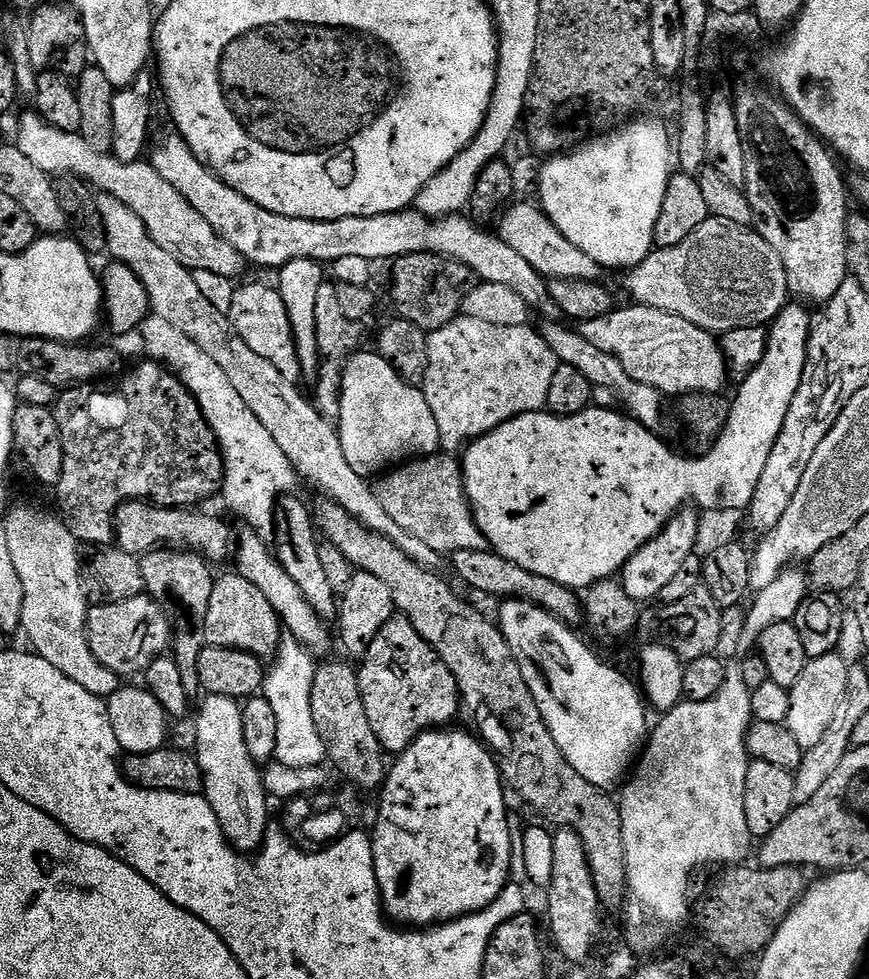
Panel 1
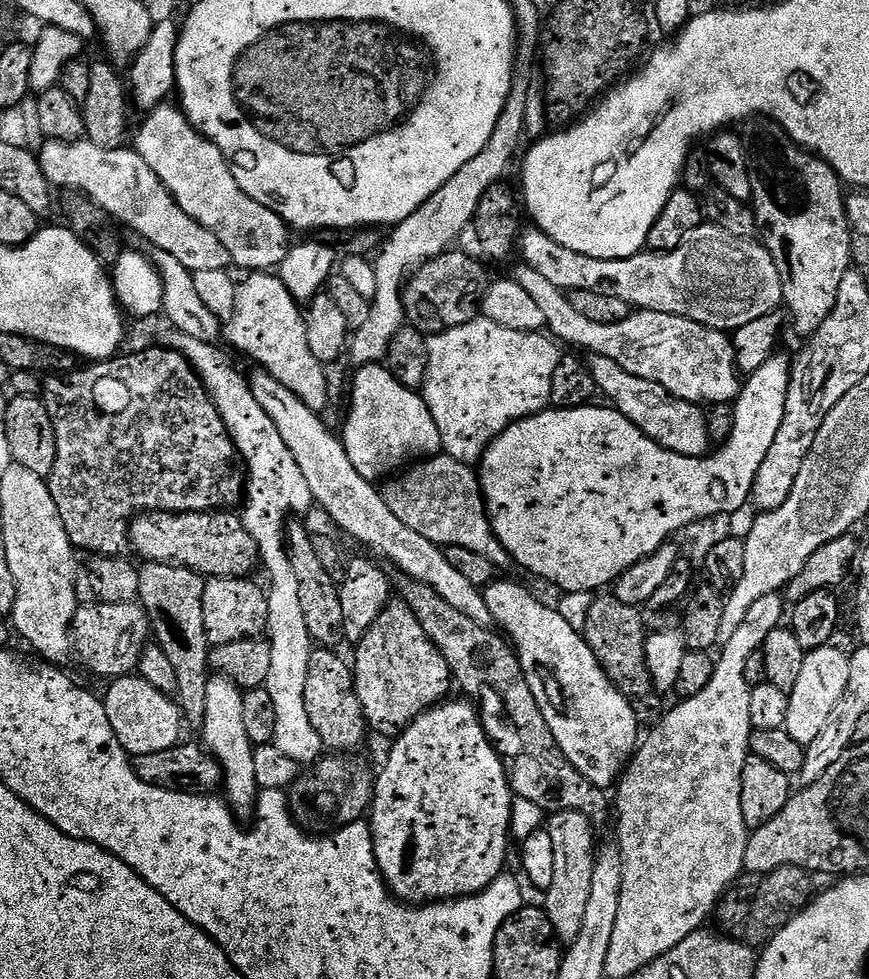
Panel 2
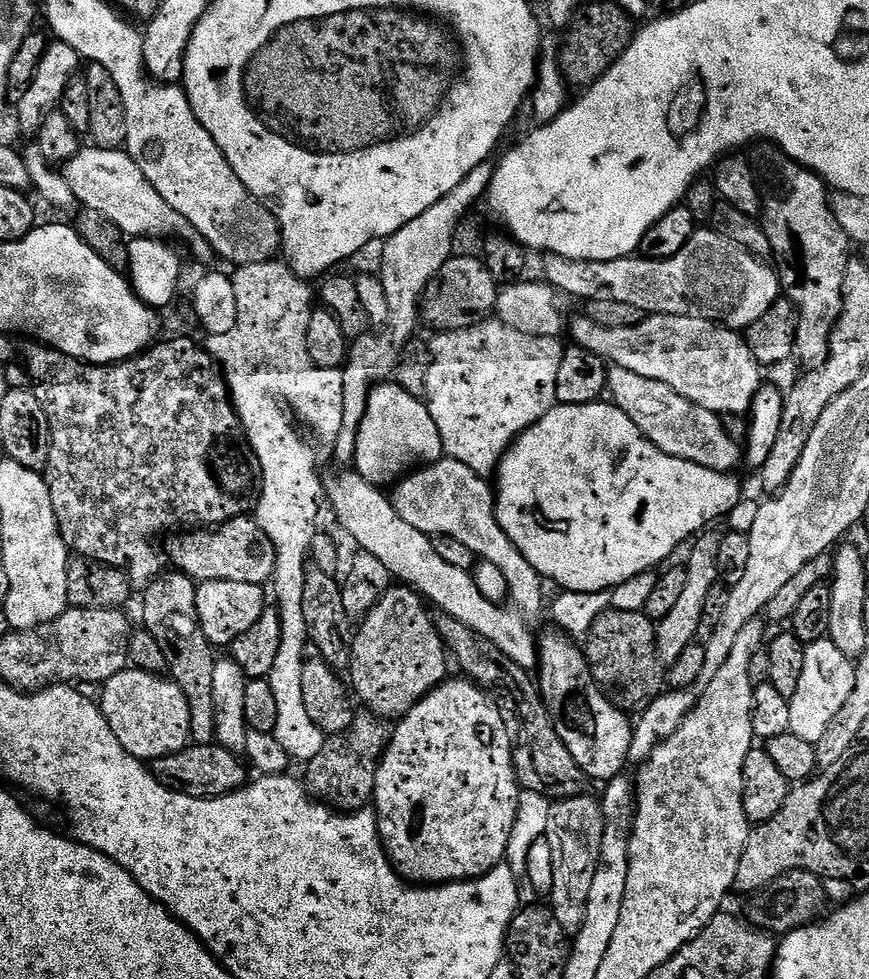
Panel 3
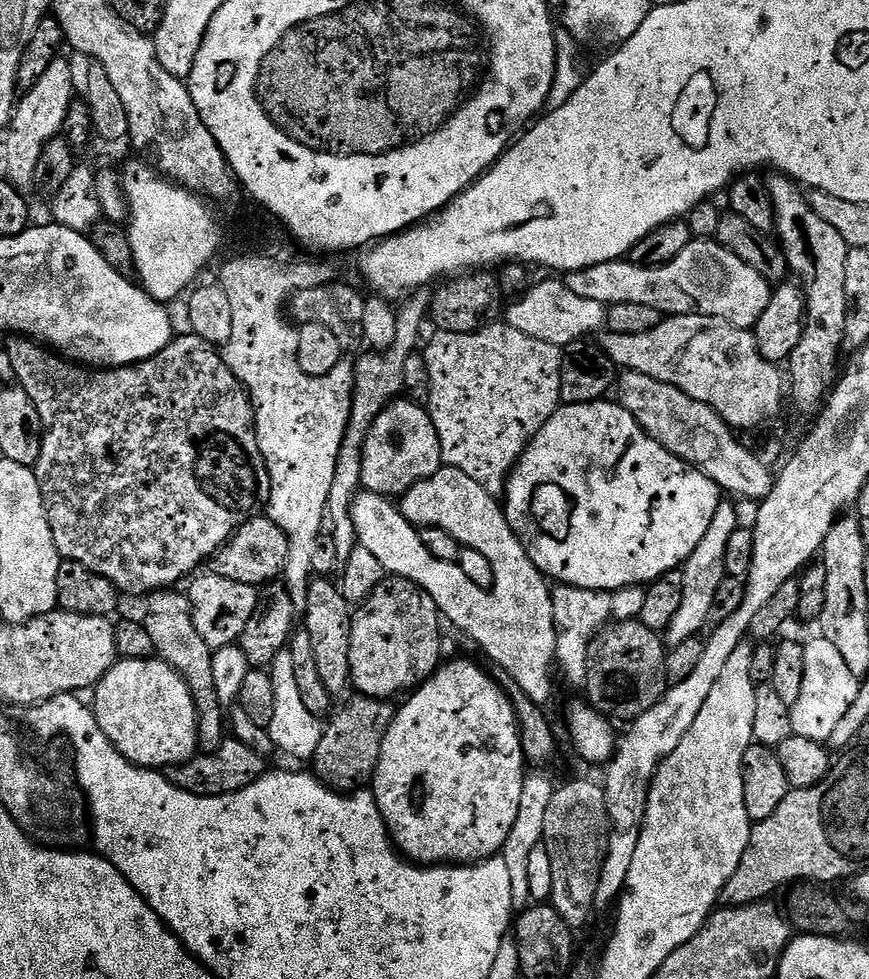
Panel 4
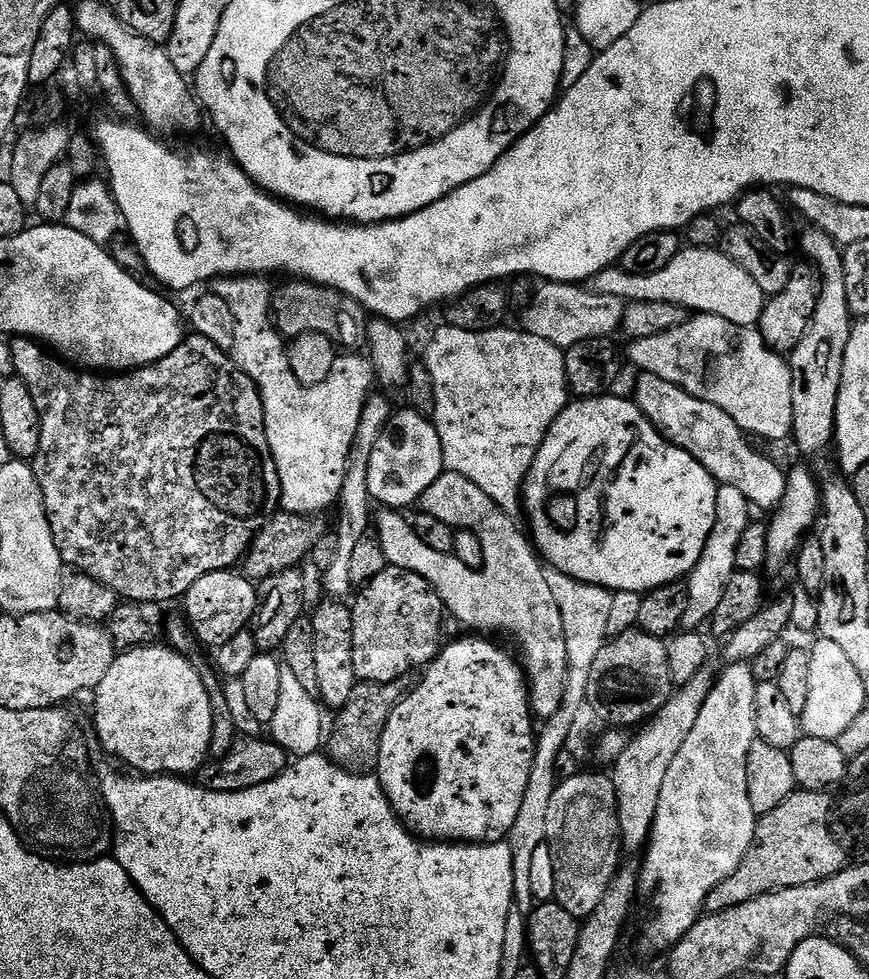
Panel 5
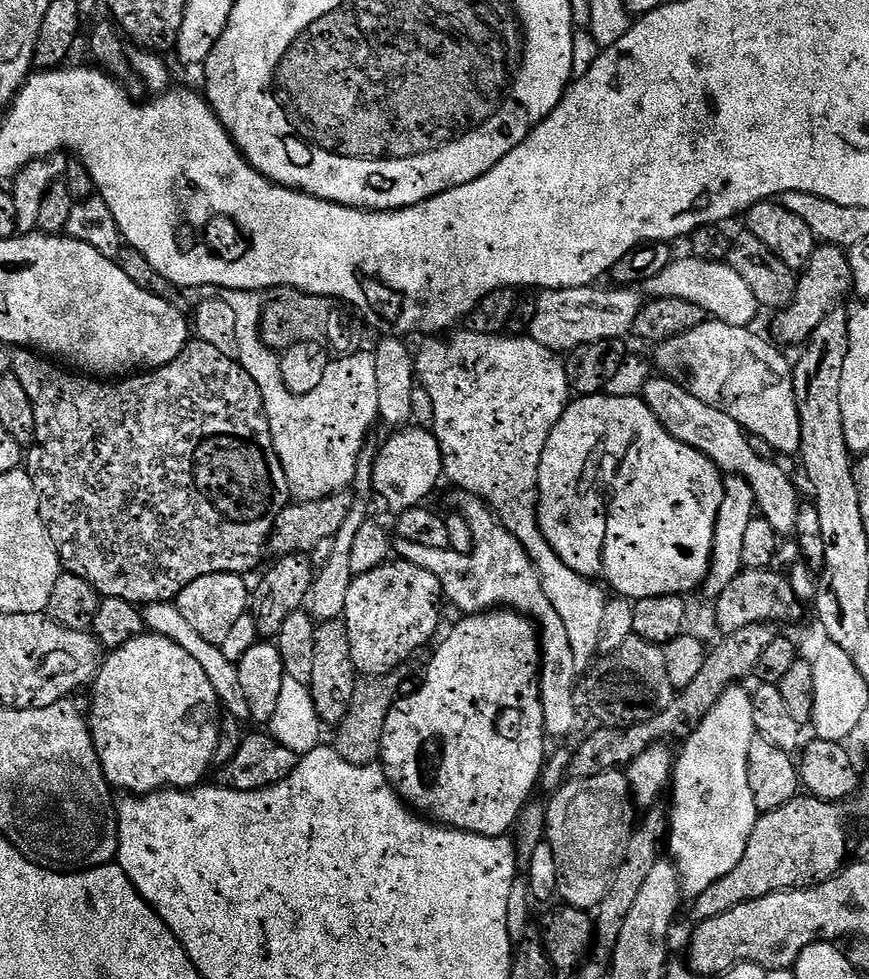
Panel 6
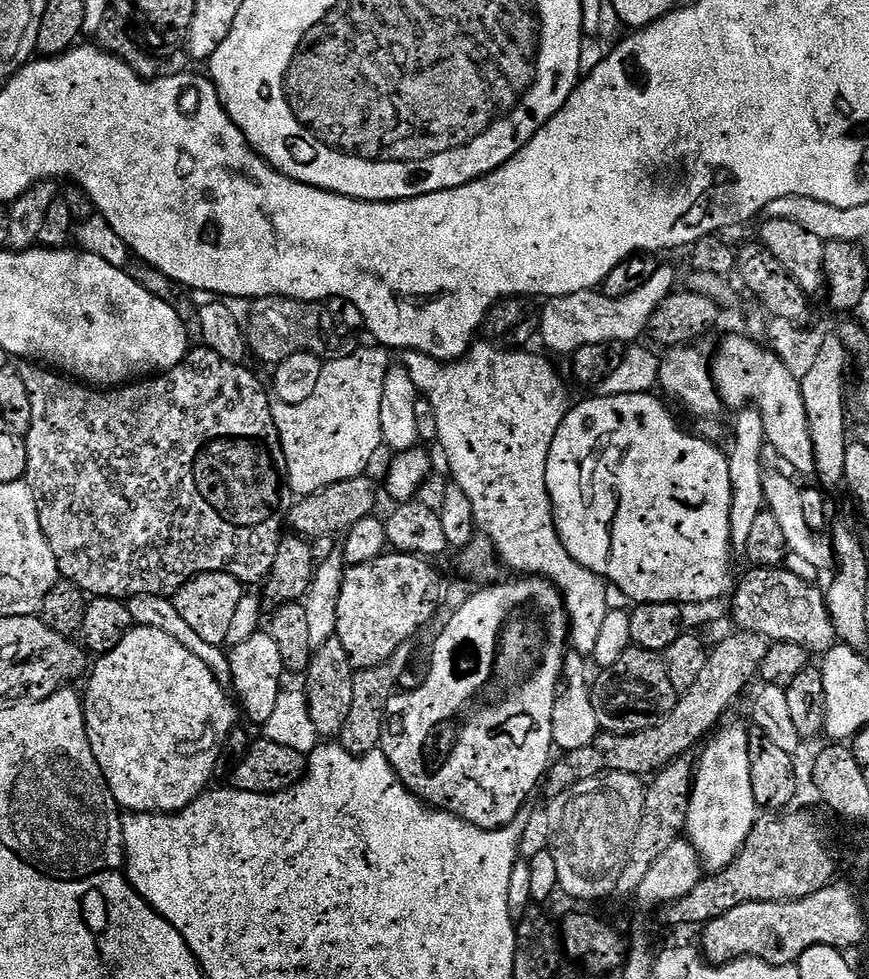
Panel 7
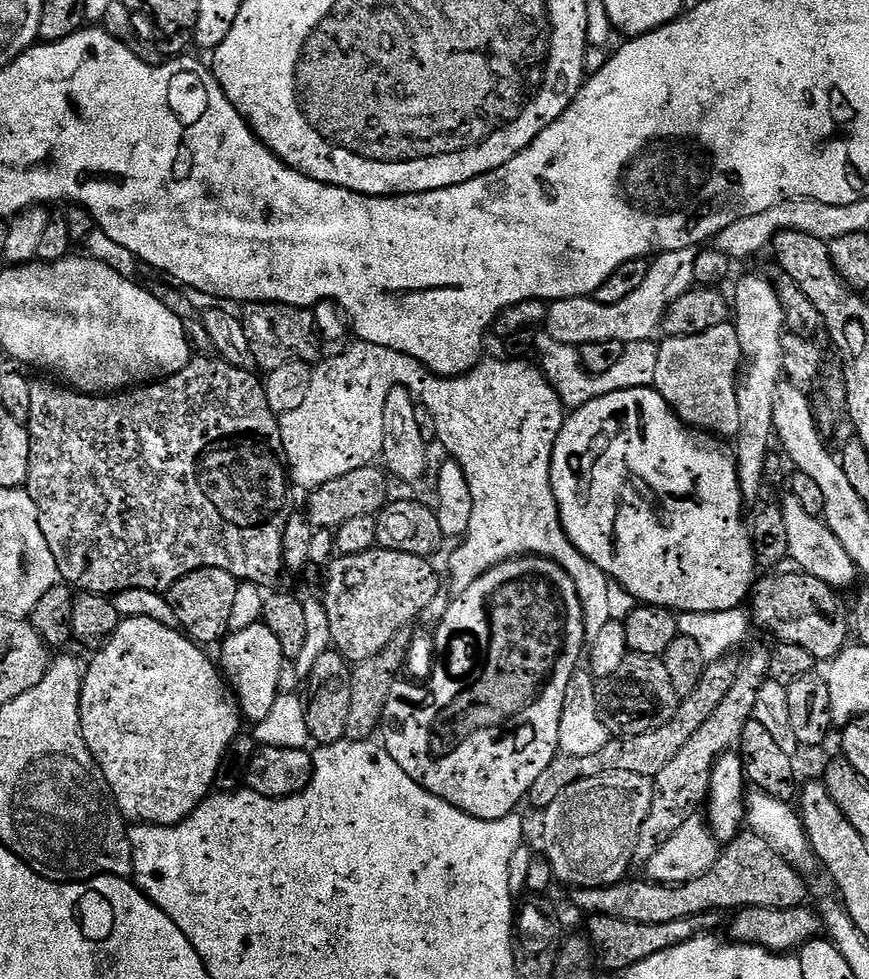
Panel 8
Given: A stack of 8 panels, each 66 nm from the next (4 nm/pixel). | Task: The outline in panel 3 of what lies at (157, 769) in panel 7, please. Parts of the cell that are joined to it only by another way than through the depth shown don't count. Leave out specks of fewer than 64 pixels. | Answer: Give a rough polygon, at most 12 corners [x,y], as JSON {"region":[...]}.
{"region":[[129,666],[98,703],[114,738],[151,762],[189,747],[188,699]]}

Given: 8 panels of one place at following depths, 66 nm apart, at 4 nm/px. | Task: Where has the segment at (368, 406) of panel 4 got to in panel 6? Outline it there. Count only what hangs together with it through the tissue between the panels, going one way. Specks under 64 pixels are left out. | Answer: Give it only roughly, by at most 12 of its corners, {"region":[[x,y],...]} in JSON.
{"region":[[381,437],[359,445],[351,487],[355,503],[315,573],[310,615],[341,619],[353,578],[350,550],[369,519],[372,471]]}

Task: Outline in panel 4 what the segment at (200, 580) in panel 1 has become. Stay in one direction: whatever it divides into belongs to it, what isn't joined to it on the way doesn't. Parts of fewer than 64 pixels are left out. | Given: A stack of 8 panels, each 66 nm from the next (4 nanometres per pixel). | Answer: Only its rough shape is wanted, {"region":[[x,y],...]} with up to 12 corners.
{"region":[[180,590],[147,597],[142,620],[156,656],[186,682],[198,748],[229,735],[214,686],[213,648]]}

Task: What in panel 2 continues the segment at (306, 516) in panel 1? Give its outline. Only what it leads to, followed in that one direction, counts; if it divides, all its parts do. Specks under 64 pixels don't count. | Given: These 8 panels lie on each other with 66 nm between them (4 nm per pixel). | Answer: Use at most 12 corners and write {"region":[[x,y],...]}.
{"region":[[303,519],[286,543],[313,641],[344,640],[337,577],[322,566]]}

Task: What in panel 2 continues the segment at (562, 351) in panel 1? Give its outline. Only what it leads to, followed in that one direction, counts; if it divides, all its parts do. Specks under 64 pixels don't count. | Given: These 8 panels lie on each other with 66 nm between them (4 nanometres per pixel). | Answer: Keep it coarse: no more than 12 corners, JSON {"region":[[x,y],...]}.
{"region":[[589,355],[597,393],[658,446],[709,455],[710,420],[658,382]]}

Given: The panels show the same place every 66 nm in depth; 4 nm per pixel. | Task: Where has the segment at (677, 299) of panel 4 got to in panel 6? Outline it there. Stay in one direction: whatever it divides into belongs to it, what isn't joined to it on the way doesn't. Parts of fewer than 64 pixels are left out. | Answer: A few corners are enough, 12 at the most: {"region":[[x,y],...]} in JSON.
{"region":[[673,259],[642,285],[682,298],[730,326],[755,325],[762,309],[726,262]]}

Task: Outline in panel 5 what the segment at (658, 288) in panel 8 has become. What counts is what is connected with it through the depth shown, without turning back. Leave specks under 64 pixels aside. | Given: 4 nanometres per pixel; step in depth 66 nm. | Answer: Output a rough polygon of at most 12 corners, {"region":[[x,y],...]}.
{"region":[[544,282],[523,331],[566,350],[608,338],[625,301],[579,283]]}

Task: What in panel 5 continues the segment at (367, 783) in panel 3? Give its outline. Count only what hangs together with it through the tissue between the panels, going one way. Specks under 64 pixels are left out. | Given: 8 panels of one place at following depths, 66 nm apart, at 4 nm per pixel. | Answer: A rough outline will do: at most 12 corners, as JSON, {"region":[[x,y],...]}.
{"region":[[411,675],[357,683],[335,713],[327,755],[375,773],[382,730],[412,691]]}

